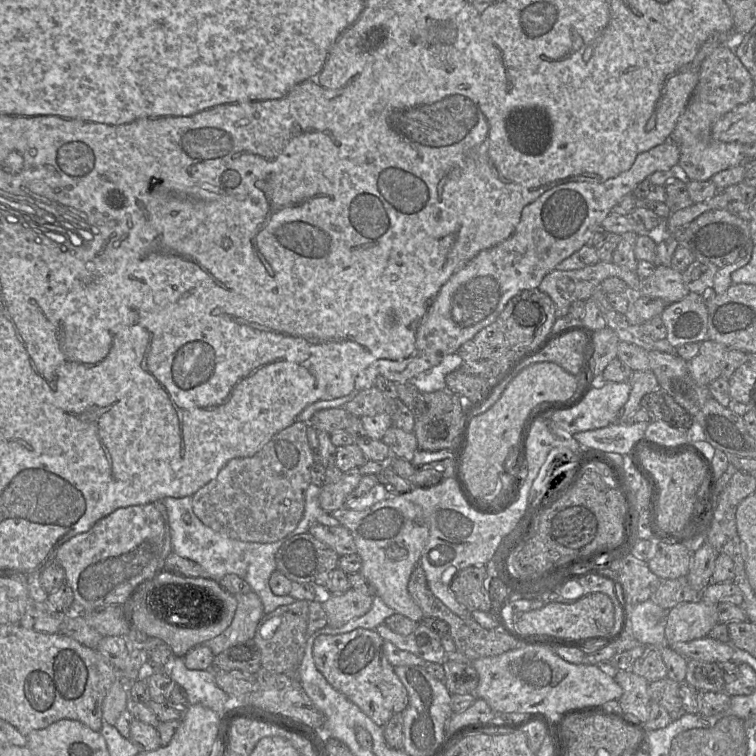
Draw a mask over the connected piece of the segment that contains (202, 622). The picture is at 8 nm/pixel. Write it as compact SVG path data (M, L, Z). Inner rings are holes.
M161 569L150 579L143 581L132 592L123 608L123 618L132 629L137 629L148 638L159 638L172 650L173 657L185 657L194 647L221 634L232 622L235 599L211 581L195 580L175 575L172 571Z

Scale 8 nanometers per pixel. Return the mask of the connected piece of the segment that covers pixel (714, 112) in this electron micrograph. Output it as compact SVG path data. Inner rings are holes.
M728 45L716 47L702 62L698 83L688 101L688 104L680 116L670 140L675 142L680 150L680 158L677 164L677 171L687 181L707 181L715 174L723 170L738 166L746 161L744 144L738 142L722 142L715 140L711 135L713 124L723 115L734 109L740 104L752 100L753 97L753 78L740 59L735 54L734 49Z

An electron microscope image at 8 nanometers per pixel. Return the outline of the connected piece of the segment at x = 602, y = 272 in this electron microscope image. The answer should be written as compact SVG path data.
M601 260L582 269L554 269L543 278L538 289L553 300L558 318L568 314L574 301L589 299L594 291L600 288L603 280L609 277L620 278L629 288L640 290L641 279L636 272Z

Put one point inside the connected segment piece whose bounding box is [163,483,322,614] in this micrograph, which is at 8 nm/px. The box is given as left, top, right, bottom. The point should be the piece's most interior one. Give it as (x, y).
(219, 555)

